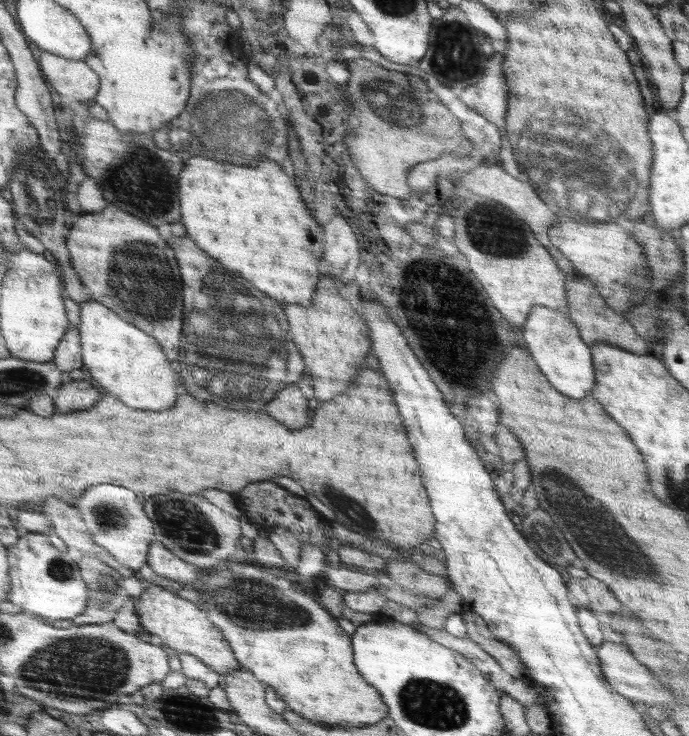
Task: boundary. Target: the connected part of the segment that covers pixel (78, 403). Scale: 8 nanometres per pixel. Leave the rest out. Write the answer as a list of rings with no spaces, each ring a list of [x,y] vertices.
[[[67,378],[56,391],[53,403],[57,412],[86,410],[94,406],[101,399],[101,395],[88,380]]]

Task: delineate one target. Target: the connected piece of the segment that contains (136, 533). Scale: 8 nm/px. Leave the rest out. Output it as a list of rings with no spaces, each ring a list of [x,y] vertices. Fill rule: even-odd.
[[[112,484],[90,486],[80,498],[74,500],[74,508],[82,514],[94,542],[108,551],[120,565],[139,570],[147,563],[146,556],[154,542],[154,528],[132,490]]]

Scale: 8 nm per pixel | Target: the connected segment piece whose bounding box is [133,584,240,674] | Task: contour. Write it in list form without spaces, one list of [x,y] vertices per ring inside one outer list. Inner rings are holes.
[[[152,584],[145,586],[137,597],[133,597],[133,604],[141,629],[150,633],[157,642],[199,658],[208,668],[220,674],[240,667],[222,631],[211,623],[205,610],[197,604],[181,598],[168,588]]]

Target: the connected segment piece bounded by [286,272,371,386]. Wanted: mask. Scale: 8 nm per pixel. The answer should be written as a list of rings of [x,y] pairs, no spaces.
[[[320,272],[309,305],[286,306],[287,321],[290,324],[289,336],[303,356],[304,366],[312,376],[336,378],[350,384],[354,372],[364,368],[364,359],[371,352],[371,340],[363,318],[351,304],[337,291],[338,284],[330,275]]]

